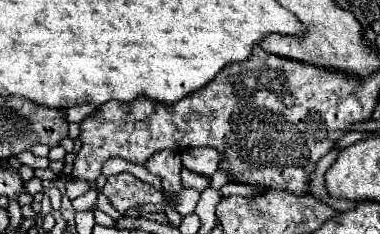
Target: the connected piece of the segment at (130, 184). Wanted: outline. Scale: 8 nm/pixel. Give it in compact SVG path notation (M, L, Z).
M131 173L111 175L103 187L103 195L111 201L111 205L121 215L127 215L127 209L131 209L139 203L159 205L163 201L161 191L157 191L153 185L137 179Z

